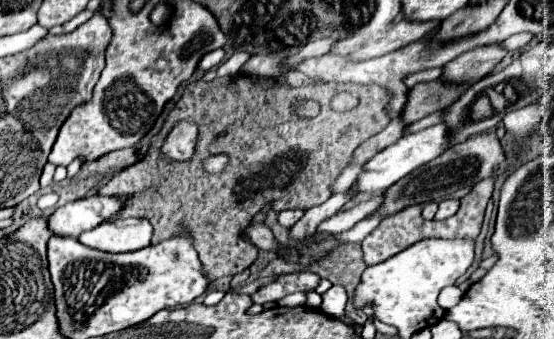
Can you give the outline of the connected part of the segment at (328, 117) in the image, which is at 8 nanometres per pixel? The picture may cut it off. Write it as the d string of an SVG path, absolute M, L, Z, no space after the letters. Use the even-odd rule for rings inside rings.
M236 74L228 78L220 78L214 82L192 82L184 88L180 100L170 110L168 118L164 120L162 130L158 136L154 136L152 146L148 154L124 168L120 174L116 174L106 186L102 186L96 194L100 196L122 196L124 206L120 212L116 212L108 222L120 220L120 218L146 218L154 226L152 244L158 244L172 234L178 232L180 226L188 226L194 236L196 250L202 258L202 270L210 282L222 278L222 276L234 276L242 270L246 270L258 256L258 248L250 244L244 236L246 224L252 220L252 216L266 206L266 202L272 202L274 210L308 210L312 206L318 206L330 198L330 182L336 180L336 176L344 170L344 166L350 162L352 152L370 136L384 130L390 122L386 114L386 104L390 96L380 86L358 86L358 84L346 84L346 86L258 86L250 80L250 76ZM338 90L348 90L352 94L358 94L360 104L350 112L334 112L330 108L330 100ZM300 100L316 100L320 104L320 114L316 118L302 118L296 114L296 102ZM178 120L192 120L198 124L198 150L192 160L188 162L174 162L166 158L160 152L160 146ZM224 152L230 156L230 164L220 176L210 176L202 168L202 160L206 160L212 154Z

